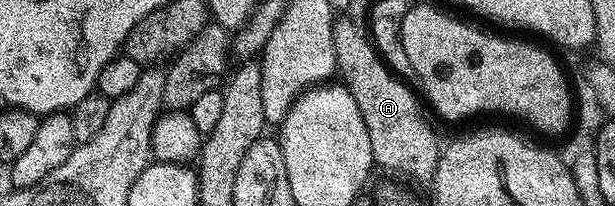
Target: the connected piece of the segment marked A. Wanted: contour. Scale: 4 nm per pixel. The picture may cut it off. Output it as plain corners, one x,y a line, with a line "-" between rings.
346,18
337,19
334,32
334,46
336,50
336,67
339,79
343,87
358,102
358,110
362,114
362,122
366,122
366,134
370,134
370,150
375,167
392,176
401,176
412,184
427,185
432,177
436,175
436,167
440,161
442,143
436,137
430,121
424,117
416,96
411,92
409,85
405,83
385,64
379,55
371,39
362,31
361,25
350,22

